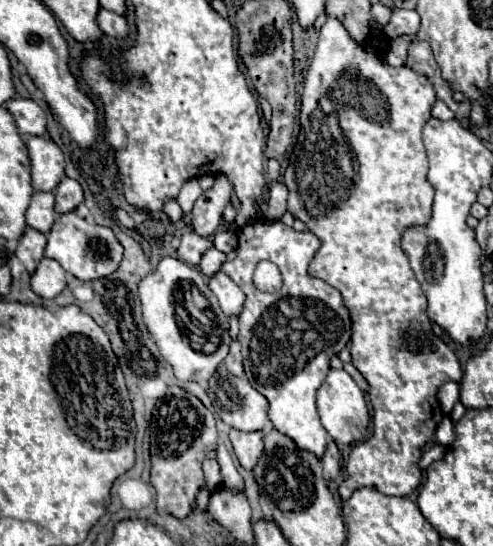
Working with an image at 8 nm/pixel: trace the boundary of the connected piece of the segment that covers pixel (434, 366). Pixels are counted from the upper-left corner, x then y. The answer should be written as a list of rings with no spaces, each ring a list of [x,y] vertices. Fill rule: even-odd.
[[[328,19],[322,29],[320,29],[320,39],[316,45],[316,53],[314,59],[310,63],[310,69],[306,73],[304,79],[304,93],[302,93],[302,109],[300,109],[300,135],[298,141],[290,153],[288,159],[288,167],[284,173],[284,185],[288,187],[288,211],[300,219],[318,239],[320,239],[320,249],[314,255],[314,261],[308,267],[308,275],[310,277],[318,277],[322,281],[326,281],[328,285],[332,285],[334,289],[340,291],[344,305],[350,313],[352,319],[352,337],[348,343],[348,349],[352,353],[352,365],[362,373],[362,377],[368,383],[368,397],[374,409],[372,415],[372,423],[374,423],[374,433],[370,439],[354,445],[348,461],[346,461],[346,471],[348,471],[348,487],[354,489],[362,489],[362,487],[370,487],[376,489],[384,495],[394,495],[394,497],[406,497],[410,493],[416,491],[416,487],[420,485],[422,479],[422,471],[418,469],[418,459],[420,459],[420,451],[422,447],[434,437],[436,425],[440,421],[440,409],[436,407],[436,391],[442,383],[446,381],[460,381],[462,379],[462,367],[454,355],[454,351],[440,341],[438,337],[432,337],[432,323],[426,317],[426,297],[420,289],[420,283],[416,281],[414,273],[410,271],[408,265],[408,257],[402,251],[402,235],[408,227],[414,225],[426,225],[430,221],[432,215],[432,203],[434,203],[434,187],[428,181],[428,157],[422,145],[422,127],[426,125],[426,121],[430,119],[430,109],[436,101],[436,91],[434,85],[430,83],[430,79],[426,75],[418,75],[416,71],[408,69],[408,67],[390,67],[388,63],[380,63],[376,61],[376,57],[372,57],[372,53],[368,53],[368,49],[364,49],[362,45],[358,45],[348,31],[340,25],[340,21],[332,21]]]

